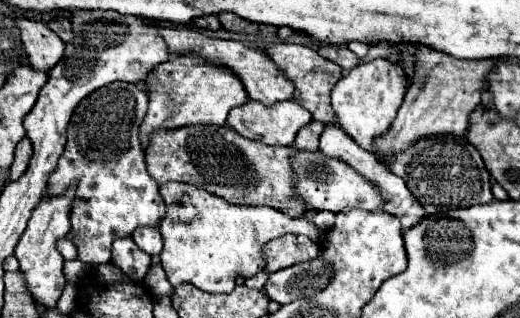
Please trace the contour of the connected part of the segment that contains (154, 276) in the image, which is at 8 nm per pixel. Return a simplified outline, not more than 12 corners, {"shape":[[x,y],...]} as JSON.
{"shape":[[153,264],[143,282],[155,296],[169,296],[173,286],[161,264]]}

